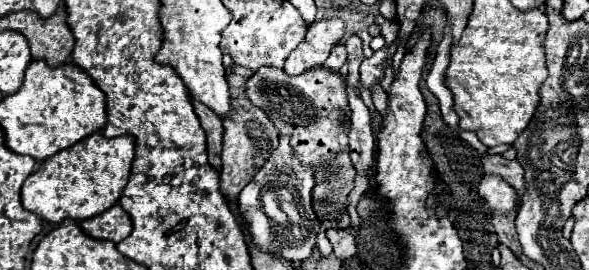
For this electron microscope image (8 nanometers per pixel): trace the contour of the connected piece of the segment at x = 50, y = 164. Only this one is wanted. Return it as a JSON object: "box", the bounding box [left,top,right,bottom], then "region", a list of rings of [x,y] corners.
{"box":[21,132,135,224],"region":[[[95,132],[79,140],[77,144],[43,160],[37,172],[33,172],[23,182],[21,202],[27,210],[55,224],[59,224],[65,218],[73,218],[77,222],[91,218],[119,202],[119,196],[131,176],[133,158],[135,158],[133,136],[105,138],[101,132]]]}

